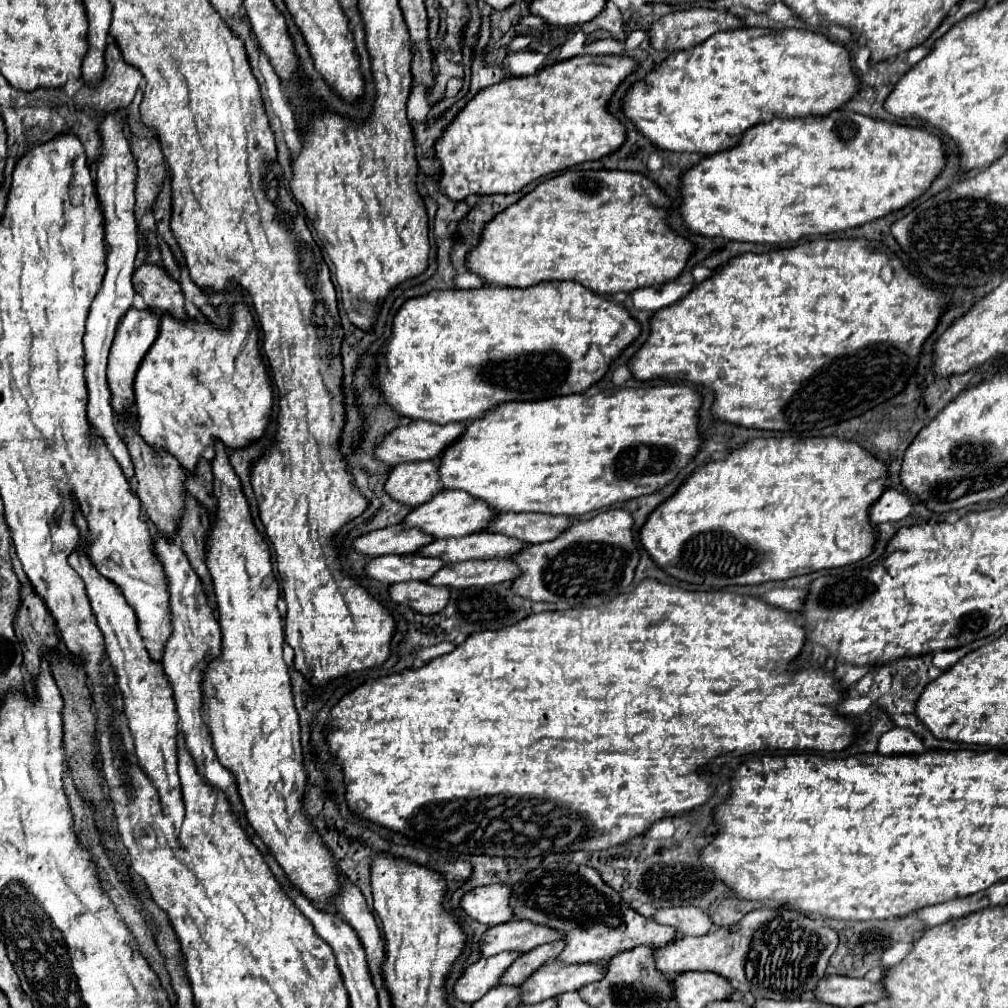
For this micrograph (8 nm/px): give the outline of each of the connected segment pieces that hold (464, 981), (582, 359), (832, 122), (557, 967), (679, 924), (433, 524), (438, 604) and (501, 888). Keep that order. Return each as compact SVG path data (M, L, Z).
M506 951L470 965L454 987L456 999L464 1003L476 1003L478 999L482 999L492 987L500 983L500 977L518 957L520 957L518 951Z
M550 281L550 283L540 283L528 289L510 289L510 287L482 287L482 289L450 289L450 291L430 291L424 297L410 299L402 305L402 309L396 313L394 319L394 329L390 337L390 345L386 351L386 363L378 369L378 383L384 395L384 401L394 407L400 415L410 417L410 419L424 419L432 421L438 425L446 425L452 421L476 421L482 419L490 409L494 409L500 403L508 401L536 401L536 399L548 399L548 397L558 397L558 395L570 395L570 393L584 393L590 389L594 383L598 383L610 369L610 363L620 357L620 353L632 345L642 327L638 321L620 305L614 303L612 299L600 297L598 293L586 289L578 283L566 283L566 281Z
M850 109L832 111L828 117L806 117L806 119L772 119L770 123L760 123L758 127L752 127L746 137L742 137L742 143L738 147L732 147L730 151L720 151L716 155L710 155L702 159L698 165L694 165L684 177L682 177L682 217L694 233L706 235L706 237L722 237L730 241L750 241L750 243L788 243L798 241L800 237L808 235L826 235L834 231L846 231L852 227L860 227L864 223L870 223L874 219L880 219L892 211L904 209L908 203L918 199L938 177L938 173L946 165L946 151L942 147L942 141L922 129L896 125L888 121L876 121L872 117L854 113Z
M562 961L546 963L540 967L538 973L530 977L530 983L522 985L522 1003L538 1003L568 991L578 991L580 987L594 983L604 975L606 963L584 965L568 965Z
M670 907L660 909L654 919L662 925L670 925L678 931L678 935L706 935L712 929L710 917L698 907Z
M442 491L438 493L434 499L430 499L430 503L424 503L422 507L414 509L406 519L404 519L404 527L418 527L430 535L434 535L436 539L448 539L448 537L462 537L462 535L472 535L472 533L480 533L486 531L486 527L492 523L494 515L498 515L494 509L488 507L488 503L484 503L482 499L476 499L472 495L468 495L466 491Z
M426 581L396 583L390 587L390 597L396 603L408 605L418 613L434 615L440 613L450 599L450 587L436 587Z
M486 885L464 895L460 905L472 919L492 927L508 923L514 917L510 897L512 885Z

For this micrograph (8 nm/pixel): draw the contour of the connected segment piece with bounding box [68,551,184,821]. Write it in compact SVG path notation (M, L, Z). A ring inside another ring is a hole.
M74 551L74 555L68 561L86 585L86 595L90 599L92 613L104 635L106 653L116 671L118 689L124 699L124 715L126 715L128 727L132 731L138 765L158 785L164 815L174 815L174 821L182 821L184 819L184 803L182 803L182 789L180 789L178 765L176 765L178 763L178 757L176 757L178 713L174 713L174 695L170 691L170 683L166 683L162 663L154 663L148 657L142 637L138 635L136 615L134 615L132 607L122 599L118 587L114 587L114 583L110 583L108 579L98 575L96 567L90 563L86 553Z

